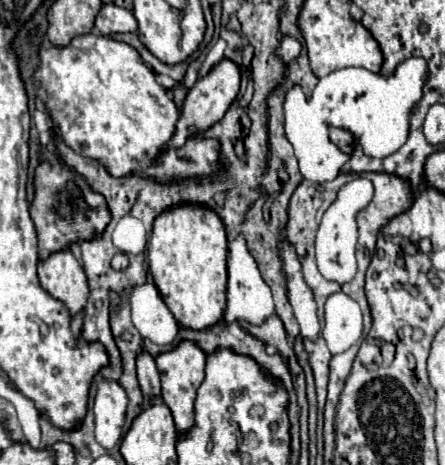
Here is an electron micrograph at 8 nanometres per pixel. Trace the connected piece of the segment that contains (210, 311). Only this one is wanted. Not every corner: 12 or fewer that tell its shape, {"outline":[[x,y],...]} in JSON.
{"outline":[[212,210],[156,218],[152,282],[180,326],[224,318],[228,240]]}

